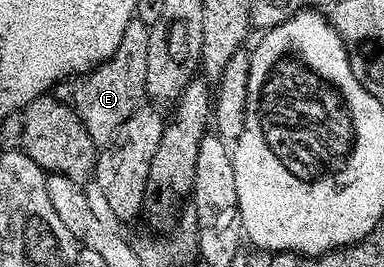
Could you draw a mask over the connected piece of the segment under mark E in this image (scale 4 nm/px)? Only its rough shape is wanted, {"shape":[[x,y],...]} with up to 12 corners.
{"shape":[[150,28],[73,84],[88,137],[105,145],[146,99]]}

